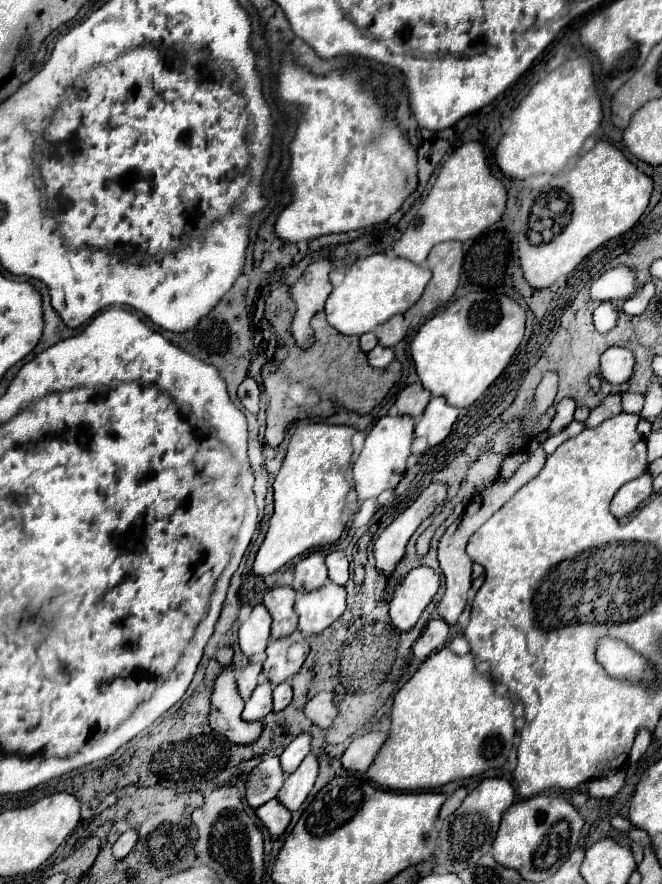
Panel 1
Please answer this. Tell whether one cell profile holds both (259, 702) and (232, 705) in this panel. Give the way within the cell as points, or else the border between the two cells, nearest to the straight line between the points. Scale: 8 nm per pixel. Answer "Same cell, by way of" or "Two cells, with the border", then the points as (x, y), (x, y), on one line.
Two cells, with the border (244, 701), (244, 710), (242, 711), (243, 720), (245, 722), (262, 721)

